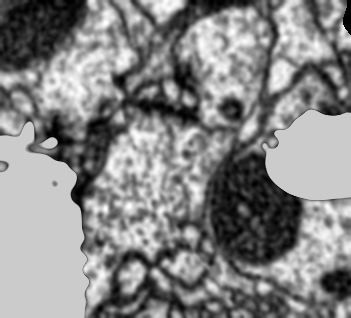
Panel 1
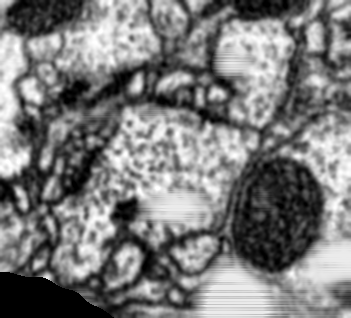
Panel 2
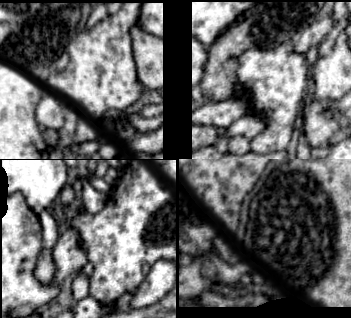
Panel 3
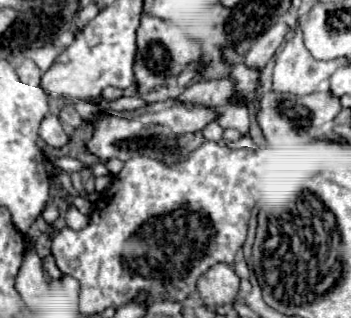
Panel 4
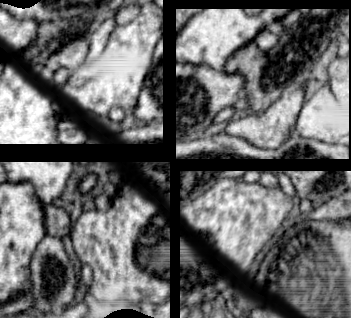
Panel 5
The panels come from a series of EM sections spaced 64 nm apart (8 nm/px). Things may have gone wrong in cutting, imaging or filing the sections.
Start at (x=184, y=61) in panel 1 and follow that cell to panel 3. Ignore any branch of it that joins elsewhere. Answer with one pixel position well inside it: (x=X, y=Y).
(x=279, y=78)

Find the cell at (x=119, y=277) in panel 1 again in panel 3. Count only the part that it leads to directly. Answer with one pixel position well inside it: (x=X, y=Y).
(x=163, y=276)

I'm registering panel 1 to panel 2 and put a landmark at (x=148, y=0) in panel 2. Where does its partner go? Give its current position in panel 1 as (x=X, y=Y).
(x=122, y=12)

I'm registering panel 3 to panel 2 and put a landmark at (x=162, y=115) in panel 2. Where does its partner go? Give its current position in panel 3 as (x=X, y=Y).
(x=150, y=153)

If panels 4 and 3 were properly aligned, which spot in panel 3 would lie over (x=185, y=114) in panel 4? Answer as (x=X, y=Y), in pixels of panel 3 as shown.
(x=211, y=130)

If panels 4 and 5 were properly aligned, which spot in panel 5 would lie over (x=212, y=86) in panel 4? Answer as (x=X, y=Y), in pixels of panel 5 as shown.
(x=240, y=129)

